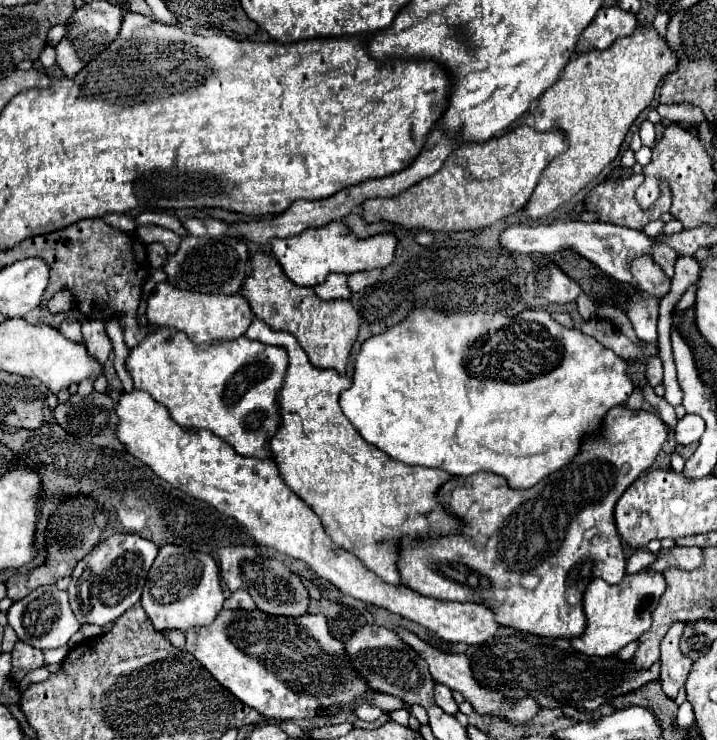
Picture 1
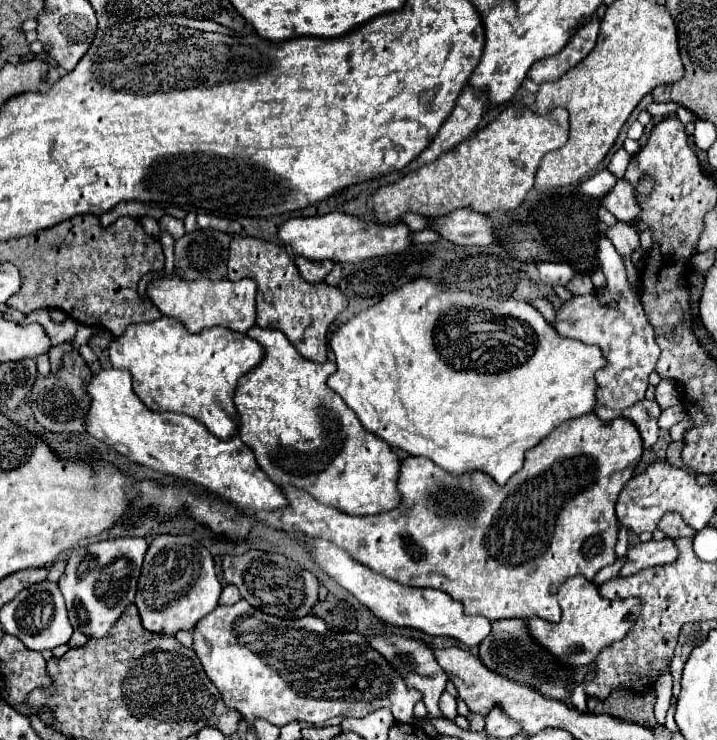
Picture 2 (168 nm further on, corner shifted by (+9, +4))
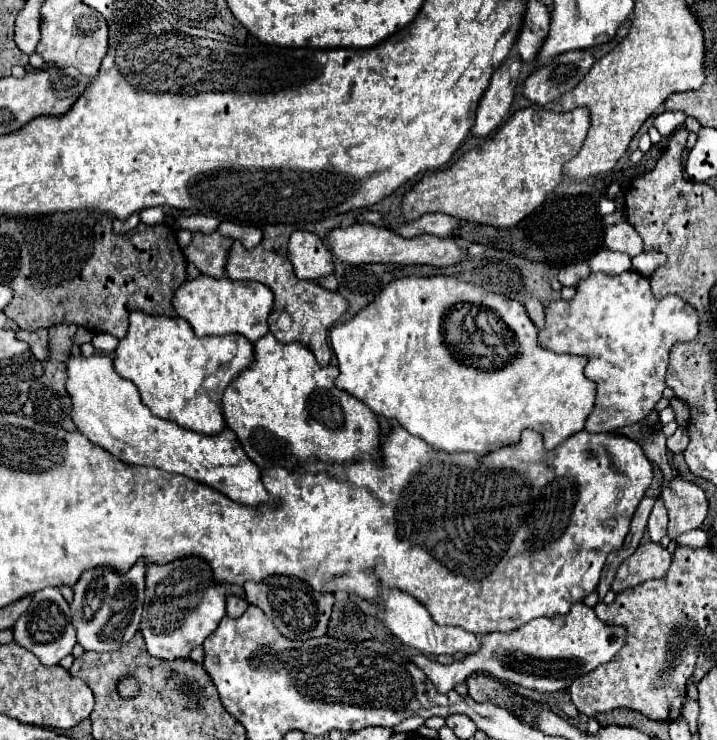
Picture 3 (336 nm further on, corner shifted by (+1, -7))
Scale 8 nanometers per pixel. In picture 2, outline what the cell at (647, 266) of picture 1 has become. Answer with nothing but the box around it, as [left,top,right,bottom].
[605,222,639,256]

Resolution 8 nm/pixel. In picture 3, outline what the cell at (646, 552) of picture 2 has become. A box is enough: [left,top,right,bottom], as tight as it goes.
[613,543,673,593]

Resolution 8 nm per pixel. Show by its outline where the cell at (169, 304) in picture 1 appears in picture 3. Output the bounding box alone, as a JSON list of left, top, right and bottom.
[173,275,273,343]

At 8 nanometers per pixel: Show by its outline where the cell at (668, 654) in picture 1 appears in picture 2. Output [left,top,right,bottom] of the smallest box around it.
[655,670,671,724]

